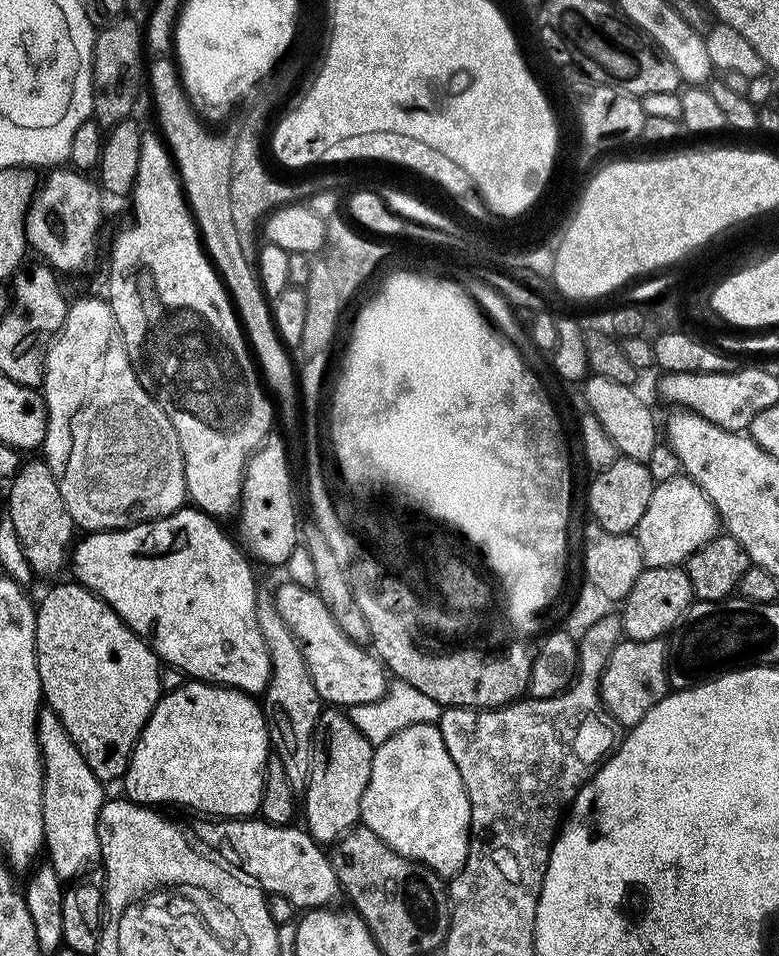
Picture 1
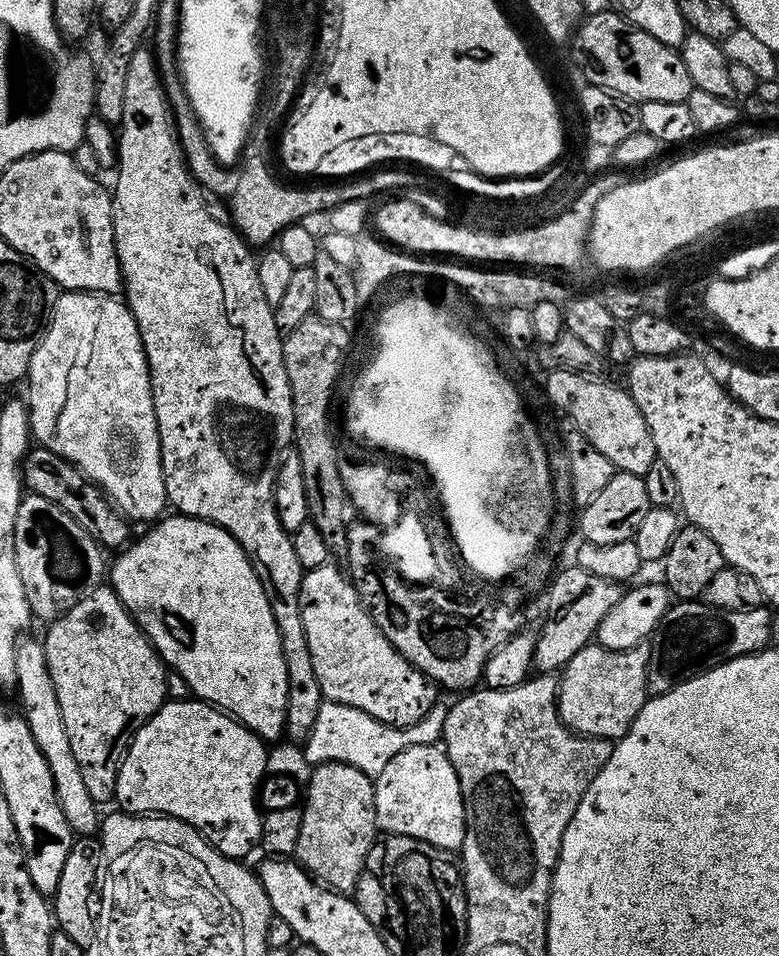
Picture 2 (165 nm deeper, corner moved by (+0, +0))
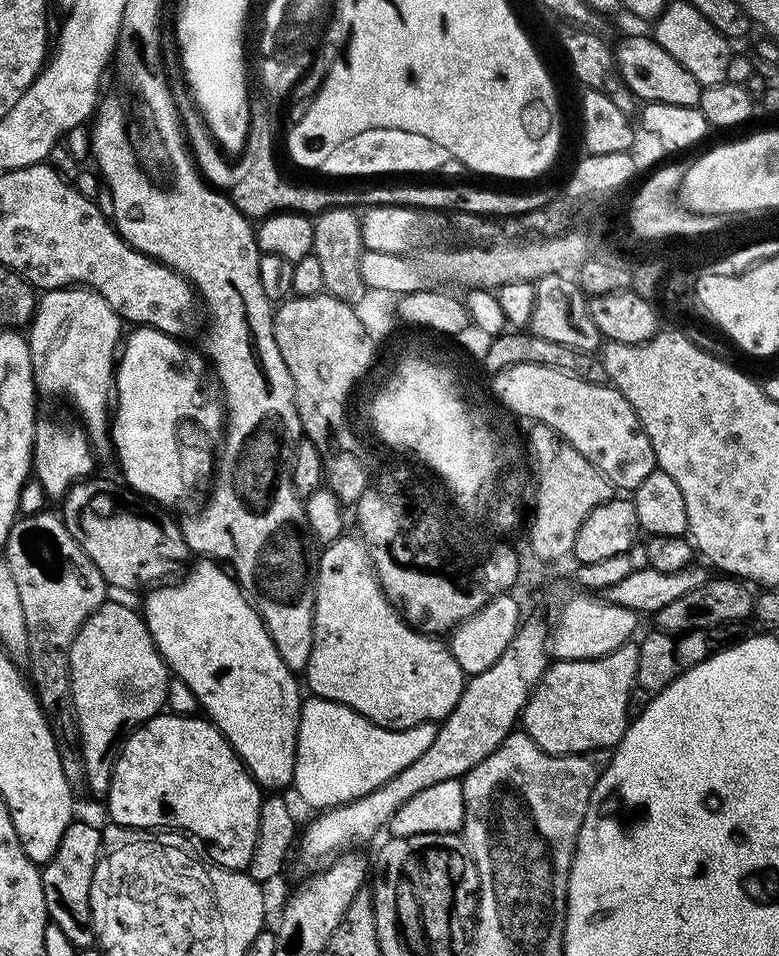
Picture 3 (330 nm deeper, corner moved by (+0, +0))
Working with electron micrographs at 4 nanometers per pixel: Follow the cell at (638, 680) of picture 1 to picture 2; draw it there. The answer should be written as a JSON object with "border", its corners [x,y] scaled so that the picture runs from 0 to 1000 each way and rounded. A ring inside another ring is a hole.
{"border":[[[756,672],[724,696],[716,711],[716,740],[728,762],[747,770],[768,770],[792,775],[809,764],[816,748],[834,730],[829,697],[834,692],[834,673],[811,678],[783,680],[768,672]]]}

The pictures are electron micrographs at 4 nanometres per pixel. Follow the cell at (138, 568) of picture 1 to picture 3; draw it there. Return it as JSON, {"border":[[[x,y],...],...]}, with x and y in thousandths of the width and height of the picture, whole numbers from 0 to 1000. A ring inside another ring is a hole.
{"border":[[[271,584],[253,586],[257,587],[240,595],[243,598],[237,607],[207,610],[186,622],[191,623],[186,626],[182,635],[185,654],[193,659],[211,694],[226,709],[248,723],[255,740],[267,744],[263,745],[266,752],[293,773],[323,815],[335,825],[365,826],[359,824],[368,820],[371,823],[377,817],[380,774],[385,771],[388,727],[380,717],[381,704],[370,699],[367,692],[362,692],[362,684],[357,684],[344,656],[329,641],[329,635],[313,616],[303,610],[303,604],[297,597],[289,596]]]}

